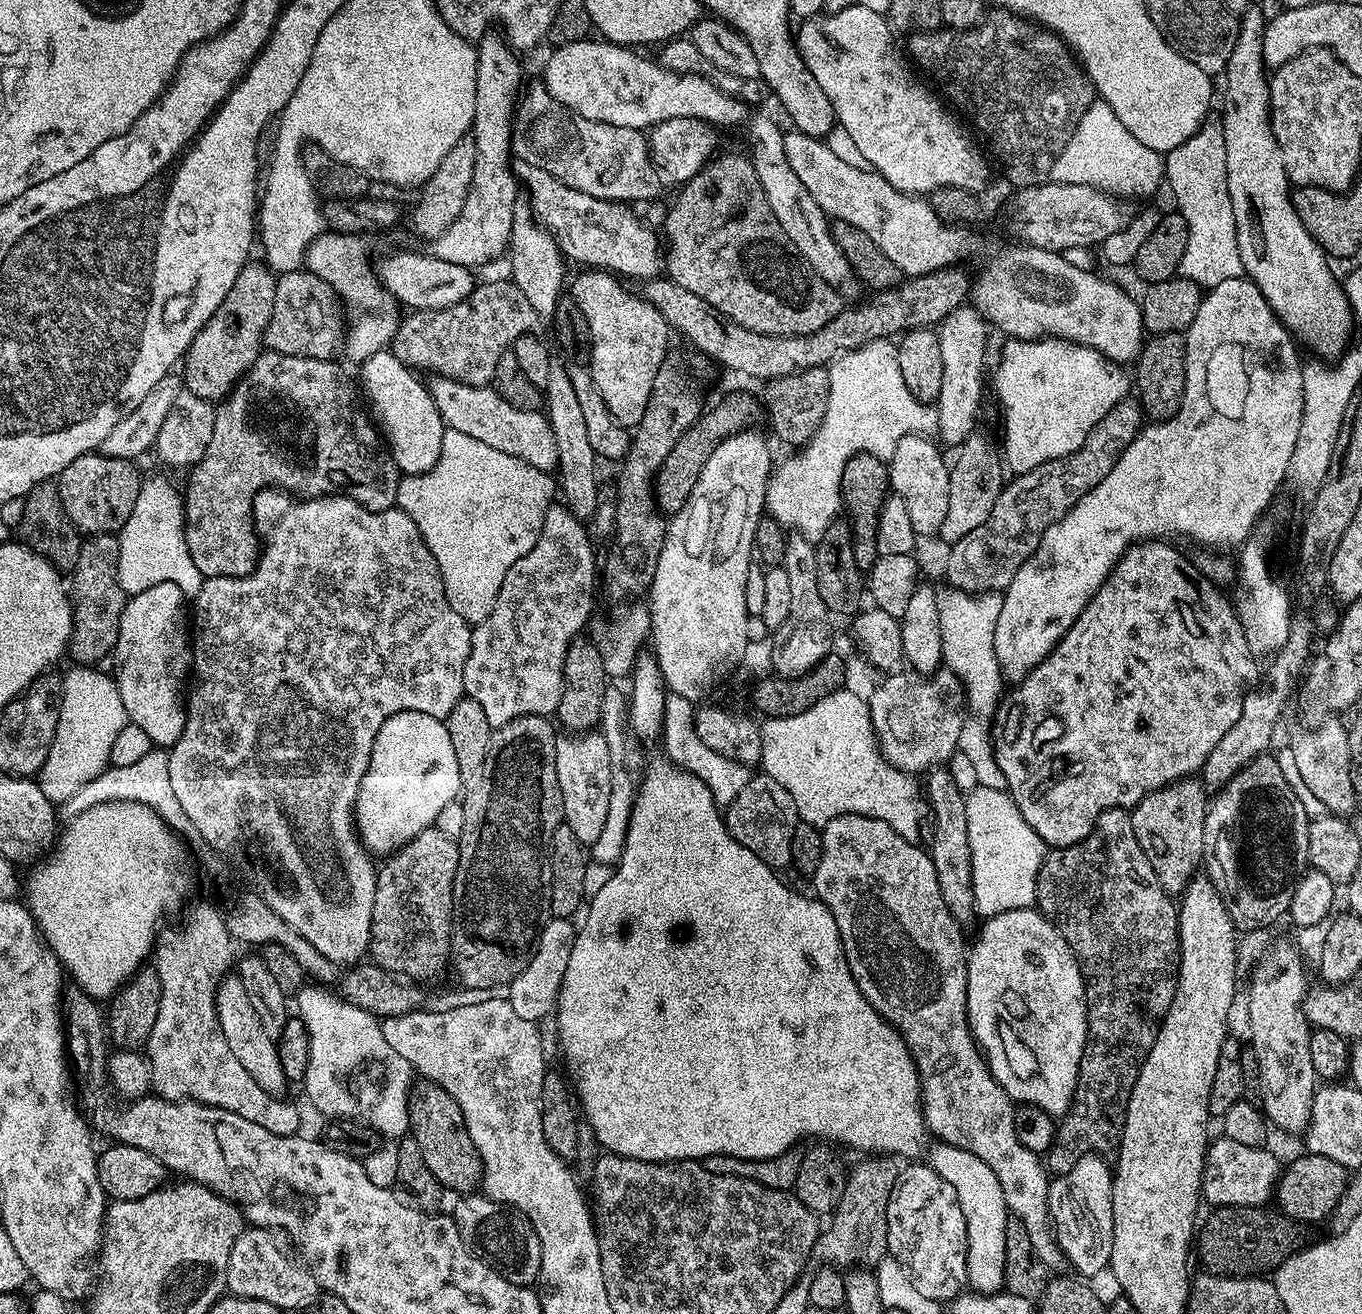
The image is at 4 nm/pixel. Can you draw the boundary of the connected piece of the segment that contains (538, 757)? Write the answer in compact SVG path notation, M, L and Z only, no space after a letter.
M519 716L510 722L506 722L501 728L493 731L490 738L490 746L486 750L486 763L478 773L478 778L471 781L463 789L462 803L466 810L464 815L462 834L458 837L460 857L456 867L454 878L454 890L452 891L452 919L454 931L450 945L450 968L456 971L459 987L461 988L486 988L495 990L496 987L511 984L512 979L522 970L526 970L526 962L530 962L532 951L536 948L536 940L540 937L540 929L543 928L546 917L550 912L550 889L552 886L552 867L548 861L548 853L552 843L552 835L556 827L564 819L564 803L562 802L562 790L558 790L558 770L554 770L554 758L556 757L557 729L552 729L553 721L546 716Z

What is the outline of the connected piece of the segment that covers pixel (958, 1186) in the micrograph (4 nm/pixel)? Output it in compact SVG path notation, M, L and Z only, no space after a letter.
M939 1142L933 1145L930 1166L942 1174L950 1186L954 1186L954 1194L958 1194L958 1206L962 1206L962 1214L966 1218L968 1251L974 1257L974 1274L969 1275L968 1288L981 1294L1001 1291L1006 1270L1006 1222L1010 1215L1002 1186L998 1178L994 1178L994 1170L990 1170L982 1158L970 1154L970 1150Z

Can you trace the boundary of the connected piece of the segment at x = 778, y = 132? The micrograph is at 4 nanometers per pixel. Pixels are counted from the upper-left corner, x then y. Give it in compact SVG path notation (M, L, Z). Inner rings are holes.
M753 115L747 121L748 144L752 147L750 159L758 174L758 182L762 182L762 190L766 194L766 202L770 202L770 210L774 210L774 218L778 218L778 226L786 230L786 238L794 242L794 246L806 258L806 262L828 284L841 286L853 275L852 267L846 262L842 250L832 237L832 226L829 217L814 202L810 190L802 186L802 181L794 170L790 170L790 162L786 162L784 153L784 132L768 116Z

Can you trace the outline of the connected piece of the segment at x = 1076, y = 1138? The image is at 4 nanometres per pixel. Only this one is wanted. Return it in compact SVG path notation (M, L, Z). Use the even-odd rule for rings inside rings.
M1123 808L1106 810L1098 818L1098 822L1092 828L1092 833L1086 838L1082 838L1082 842L1071 844L1065 848L1053 848L1045 855L1036 879L1035 907L1047 920L1053 921L1057 930L1062 934L1062 938L1066 938L1066 942L1079 964L1079 972L1083 976L1087 1000L1088 1041L1084 1043L1084 1053L1078 1070L1076 1089L1072 1091L1072 1099L1062 1116L1064 1121L1062 1119L1059 1121L1056 1137L1053 1138L1052 1145L1048 1147L1046 1153L1046 1167L1053 1177L1057 1177L1069 1172L1074 1166L1074 1162L1078 1162L1078 1158L1117 1151L1120 1137L1124 1135L1124 1119L1130 1102L1130 1094L1134 1090L1134 1082L1142 1070L1142 1062L1146 1062L1146 1054L1150 1054L1150 1050L1158 1038L1160 1023L1163 1022L1164 1015L1170 1010L1170 1002L1173 1001L1173 994L1176 992L1174 965L1179 951L1180 918L1177 901L1169 896L1166 890L1162 890L1162 882L1158 882L1158 874L1154 874L1154 866L1150 866L1142 846L1138 846L1138 838L1134 838L1131 815Z

